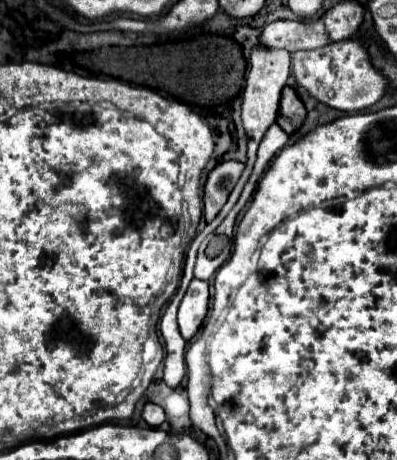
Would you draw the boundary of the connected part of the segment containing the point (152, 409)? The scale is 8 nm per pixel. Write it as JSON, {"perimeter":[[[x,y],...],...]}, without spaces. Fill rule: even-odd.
{"perimeter":[[[145,404],[143,418],[145,418],[145,422],[149,426],[157,428],[157,426],[161,426],[165,422],[165,410],[161,406],[157,406],[157,404]]]}

